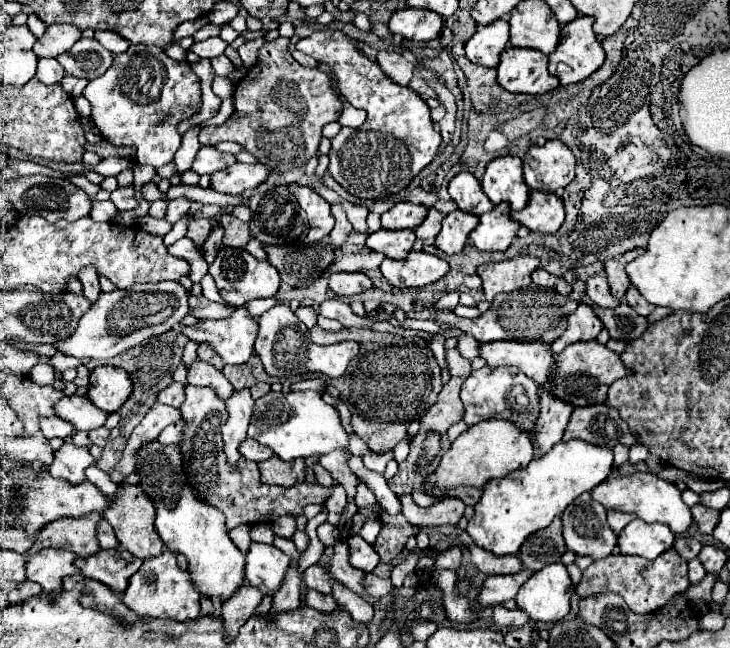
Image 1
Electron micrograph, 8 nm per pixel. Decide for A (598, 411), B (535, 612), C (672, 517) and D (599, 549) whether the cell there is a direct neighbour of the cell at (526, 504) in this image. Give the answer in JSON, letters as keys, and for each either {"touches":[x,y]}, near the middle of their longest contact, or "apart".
{"A":{"touches":[587,442]},"B":"apart","C":{"touches":[604,481]},"D":{"touches":[572,501]}}

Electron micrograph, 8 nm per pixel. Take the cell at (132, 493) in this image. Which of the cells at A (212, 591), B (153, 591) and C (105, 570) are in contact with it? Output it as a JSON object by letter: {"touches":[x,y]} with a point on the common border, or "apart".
{"A":{"touches":[155,514]},"B":{"touches":[155,556]},"C":{"touches":[132,553]}}

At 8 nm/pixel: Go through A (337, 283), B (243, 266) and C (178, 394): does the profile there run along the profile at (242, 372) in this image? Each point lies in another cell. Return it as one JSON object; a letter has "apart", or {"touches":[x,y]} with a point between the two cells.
{"A":"apart","B":"apart","C":"apart"}

